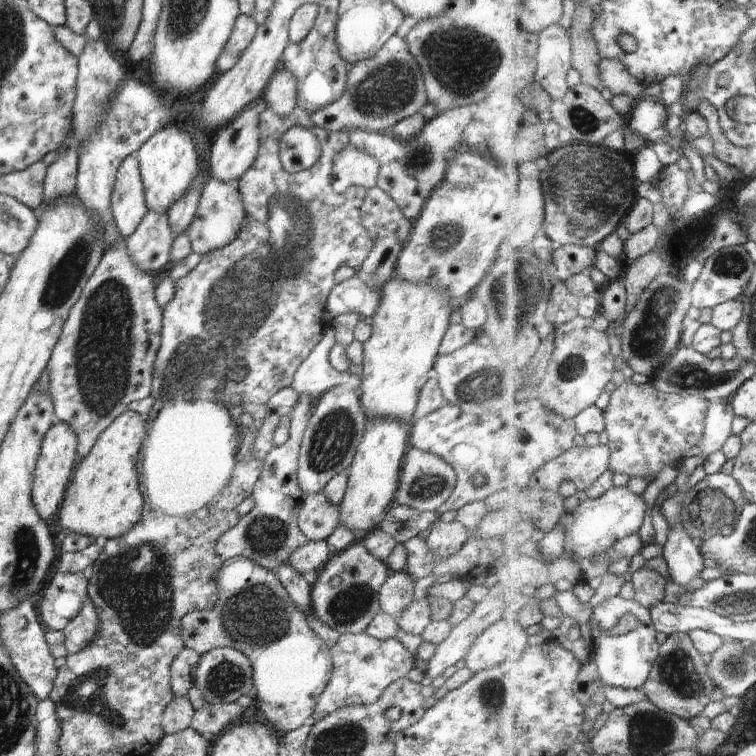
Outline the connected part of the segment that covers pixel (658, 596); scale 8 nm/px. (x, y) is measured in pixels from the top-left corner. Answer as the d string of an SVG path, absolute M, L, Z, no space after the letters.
M642 567L629 578L634 581L637 590L636 600L646 608L652 610L666 600L668 579L664 578L660 572Z

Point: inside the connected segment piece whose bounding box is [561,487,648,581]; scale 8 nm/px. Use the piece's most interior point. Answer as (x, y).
(595, 525)

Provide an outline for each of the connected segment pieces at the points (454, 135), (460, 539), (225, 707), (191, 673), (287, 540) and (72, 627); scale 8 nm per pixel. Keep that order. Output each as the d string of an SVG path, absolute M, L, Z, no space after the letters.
M456 107L436 114L427 121L417 137L400 139L391 133L369 133L362 129L349 132L349 144L356 150L370 154L380 163L377 186L398 205L400 212L411 222L422 212L426 199L444 180L450 160L446 152L463 144L464 129L475 119L469 107Z
M437 520L425 543L432 553L445 559L455 555L467 543L469 537L470 532L460 522L454 520L447 523Z
M236 703L205 705L194 711L190 728L205 737L220 736L229 726L242 720L244 709Z
M184 647L171 664L171 691L174 697L186 697L189 688L195 684L195 672L199 655L191 648Z
M299 395L296 406L291 412L288 440L272 450L263 460L260 478L253 486L251 494L254 508L239 518L238 524L227 530L215 544L215 553L223 560L244 557L263 566L273 573L284 565L291 554L309 540L302 534L297 523L303 493L298 484L297 468L301 440L304 429L313 413L315 400L310 395Z
M88 602L63 630L67 652L77 653L80 649L86 648L93 642L98 627L97 610L92 602Z

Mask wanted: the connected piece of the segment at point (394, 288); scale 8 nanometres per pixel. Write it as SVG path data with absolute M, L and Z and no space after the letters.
M396 276L383 284L380 306L374 313L371 322L372 336L363 344L364 360L361 382L358 392L361 407L367 416L381 419L398 419L411 425L414 421L414 411L417 407L420 389L429 379L426 374L434 366L439 355L439 346L449 327L450 314L454 311L449 305L445 294L431 285L417 285L409 283Z

